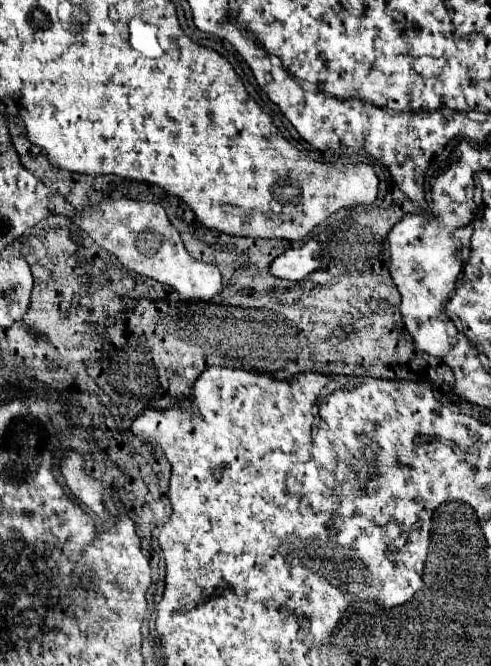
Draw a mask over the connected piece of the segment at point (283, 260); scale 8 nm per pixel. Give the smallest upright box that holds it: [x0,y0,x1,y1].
[270,238,320,280]

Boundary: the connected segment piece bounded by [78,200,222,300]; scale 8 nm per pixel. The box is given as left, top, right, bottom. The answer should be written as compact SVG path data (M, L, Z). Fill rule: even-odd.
M104 200L100 206L90 208L90 214L84 212L78 216L78 226L90 234L96 244L114 254L128 270L172 286L182 298L208 300L222 288L220 270L214 264L194 260L186 252L180 234L172 228L160 204L138 200Z

